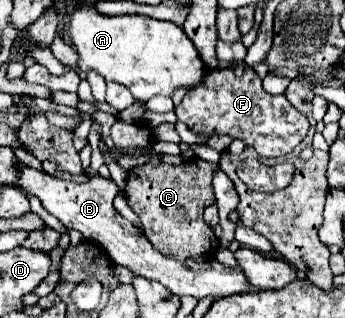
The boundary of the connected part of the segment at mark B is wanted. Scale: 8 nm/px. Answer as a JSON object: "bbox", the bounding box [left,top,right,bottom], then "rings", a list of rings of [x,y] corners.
{"bbox":[17,164,255,300],"rings":[[[23,164],[19,166],[19,170],[21,170],[21,180],[17,184],[25,192],[37,196],[41,200],[41,204],[45,206],[45,210],[51,212],[55,218],[59,218],[61,224],[65,224],[69,230],[71,228],[79,230],[83,234],[83,238],[95,240],[97,244],[101,244],[105,248],[105,252],[109,252],[109,256],[115,264],[125,266],[131,272],[143,276],[147,280],[155,280],[155,282],[163,284],[173,294],[177,294],[177,296],[187,294],[187,296],[193,296],[199,300],[199,298],[207,298],[207,296],[225,298],[225,296],[247,294],[247,292],[255,290],[239,266],[229,268],[229,266],[219,264],[217,260],[199,264],[195,260],[177,262],[177,260],[165,258],[159,250],[153,248],[153,244],[129,220],[125,220],[123,216],[119,216],[113,210],[113,198],[119,194],[119,186],[111,178],[93,176],[83,184],[75,184],[75,182],[53,178],[45,172],[33,170]]]}

